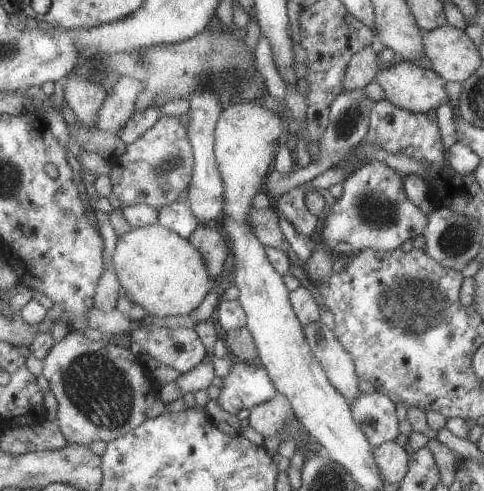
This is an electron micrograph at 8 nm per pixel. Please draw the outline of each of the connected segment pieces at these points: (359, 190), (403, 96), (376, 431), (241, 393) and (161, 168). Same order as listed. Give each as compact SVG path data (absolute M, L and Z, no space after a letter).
M365 161L341 183L341 196L326 209L322 218L323 229L315 248L327 250L336 260L339 256L350 257L365 249L392 251L405 240L423 234L426 214L407 198L402 178L384 162Z
M409 61L397 62L386 69L379 68L374 80L384 90L385 99L414 113L426 114L428 110L437 110L441 104L453 104L445 93L445 81L437 73Z
M359 393L348 405L352 419L372 447L397 436L395 404L384 394Z
M231 358L231 367L229 370L229 373L221 378L221 387L217 388L213 392L214 397L216 399L217 404L227 412L227 414L237 414L241 408L251 408L252 406L255 406L256 404L259 404L260 402L268 401L269 398L271 398L276 392L276 389L273 386L273 383L269 380L267 371L261 366L259 368L256 368L253 366L253 364L250 363L244 363L239 360L235 360Z
M161 115L137 140L125 145L122 155L109 163L110 192L117 196L121 205L147 205L156 209L186 202L194 158L186 128L181 126L179 116Z

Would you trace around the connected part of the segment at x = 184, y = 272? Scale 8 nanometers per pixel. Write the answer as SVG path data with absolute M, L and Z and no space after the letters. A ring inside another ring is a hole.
M157 222L142 227L132 227L129 232L117 239L111 259L111 267L123 289L132 301L143 307L148 315L164 317L189 314L197 308L207 291L212 287L212 281L202 256L195 247L172 230L163 228Z

